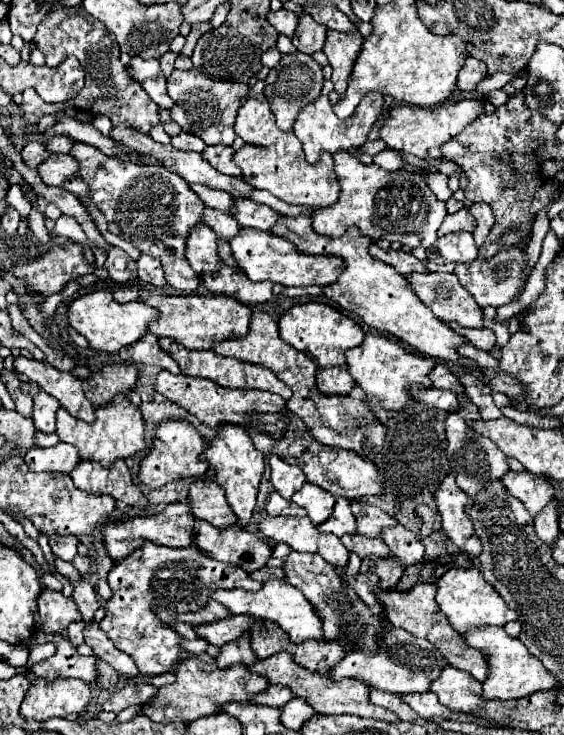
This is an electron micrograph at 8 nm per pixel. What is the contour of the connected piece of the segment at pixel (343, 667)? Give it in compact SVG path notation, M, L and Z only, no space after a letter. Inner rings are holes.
M291 552L285 558L283 564L285 580L293 586L299 586L307 600L319 610L319 616L323 618L323 626L327 630L327 638L331 640L359 640L363 646L363 652L351 652L335 670L331 670L329 678L341 680L341 678L357 678L365 680L377 690L393 692L393 694L415 694L415 692L429 692L433 680L441 674L441 670L447 666L447 660L435 650L435 646L427 640L413 636L413 650L407 650L407 632L401 628L389 628L383 630L377 610L373 618L373 610L363 604L363 600L355 594L353 588L343 588L343 580L335 572L331 564L327 564L319 554L301 554Z

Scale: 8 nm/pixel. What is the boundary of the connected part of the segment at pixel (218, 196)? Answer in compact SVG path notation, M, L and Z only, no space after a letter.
M195 184L195 186L191 186L191 190L195 190L199 196L203 196L203 200L209 208L217 208L217 210L223 210L225 214L231 214L233 198L227 192L213 190L213 188L203 186L203 184Z

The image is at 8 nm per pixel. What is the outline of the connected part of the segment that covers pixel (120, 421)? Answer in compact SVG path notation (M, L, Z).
M115 398L111 406L95 410L95 424L73 418L65 408L57 410L57 436L61 442L73 444L83 460L95 460L101 466L111 466L117 460L131 460L135 454L145 452L145 420L137 408L131 406L129 398Z

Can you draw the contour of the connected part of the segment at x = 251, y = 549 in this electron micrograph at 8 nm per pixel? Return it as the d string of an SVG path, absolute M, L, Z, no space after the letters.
M197 520L195 524L195 546L211 558L239 566L245 572L267 566L273 554L269 542L257 538L237 524L219 530L203 520Z

